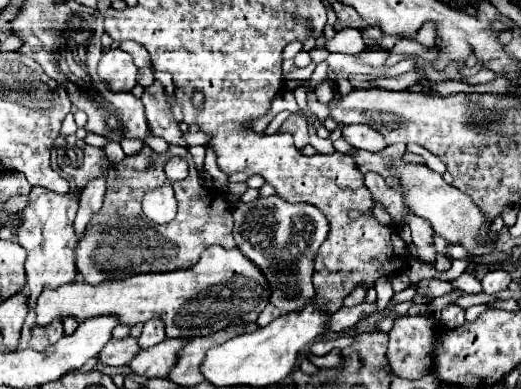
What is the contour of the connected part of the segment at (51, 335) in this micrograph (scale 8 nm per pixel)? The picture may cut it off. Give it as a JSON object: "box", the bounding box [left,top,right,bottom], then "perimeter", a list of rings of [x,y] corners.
{"box":[17,315,63,351],"perimeter":[[[27,315],[25,325],[21,329],[21,339],[19,339],[19,347],[17,349],[35,349],[35,351],[45,351],[47,347],[55,345],[55,341],[59,341],[63,337],[63,321],[55,319],[55,323],[51,323],[51,327],[35,327],[35,315]]]}

